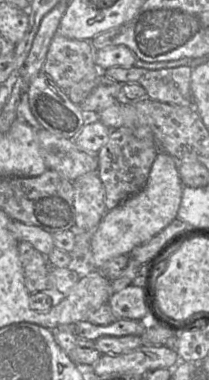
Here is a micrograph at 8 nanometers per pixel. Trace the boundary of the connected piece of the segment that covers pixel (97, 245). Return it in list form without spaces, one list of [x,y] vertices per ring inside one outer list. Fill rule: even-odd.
[[[160,151],[152,164],[145,186],[117,207],[108,210],[95,229],[90,245],[90,262],[94,268],[98,270],[113,257],[129,255],[133,248],[165,229],[177,218],[182,190],[178,162],[166,151]]]

